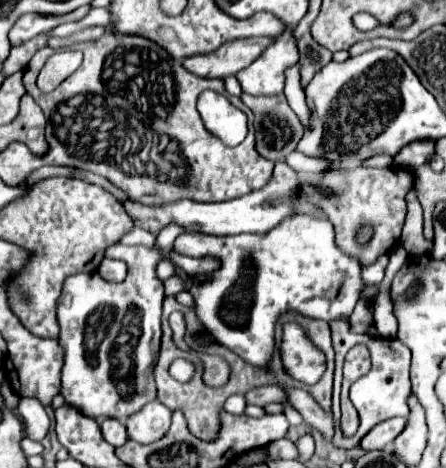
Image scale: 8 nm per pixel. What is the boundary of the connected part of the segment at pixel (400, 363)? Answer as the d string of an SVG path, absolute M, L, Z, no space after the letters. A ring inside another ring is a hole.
M338 320L332 322L332 344L334 344L334 352L336 352L336 372L334 372L334 398L332 398L332 418L336 424L336 432L332 436L332 444L338 448L346 448L352 450L360 444L360 440L382 420L394 418L394 416L408 416L410 408L408 408L408 396L412 394L410 381L410 363L411 351L404 345L400 344L400 340L396 338L380 338L380 336L368 336L368 334L352 334L348 330L348 324ZM354 344L364 344L370 350L372 356L372 370L362 376L350 390L350 400L354 402L358 414L360 414L360 428L358 434L354 438L342 438L340 432L340 410L338 410L338 398L340 398L340 384L342 384L342 362L346 352L354 346Z

